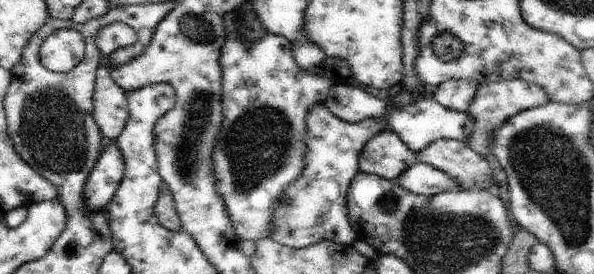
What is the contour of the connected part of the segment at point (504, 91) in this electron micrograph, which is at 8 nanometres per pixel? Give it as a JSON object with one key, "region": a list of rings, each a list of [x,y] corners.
{"region":[[[512,79],[509,81],[498,81],[489,83],[479,83],[476,96],[470,104],[467,113],[474,118],[474,130],[470,134],[470,138],[466,144],[479,154],[486,158],[492,152],[492,140],[495,139],[496,132],[506,120],[510,120],[519,112],[524,112],[531,108],[538,108],[539,106],[548,104],[549,98],[546,91],[534,84],[522,79]]]}

